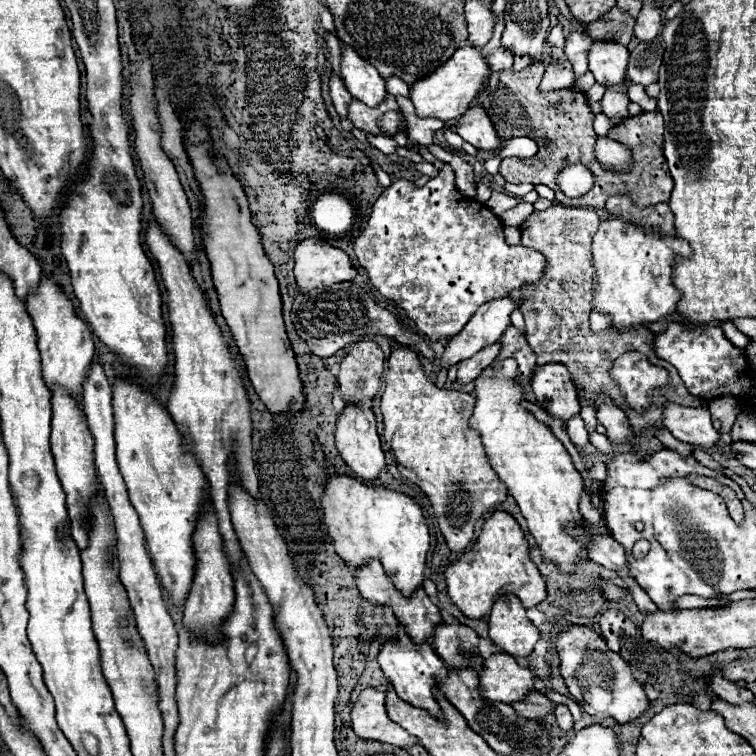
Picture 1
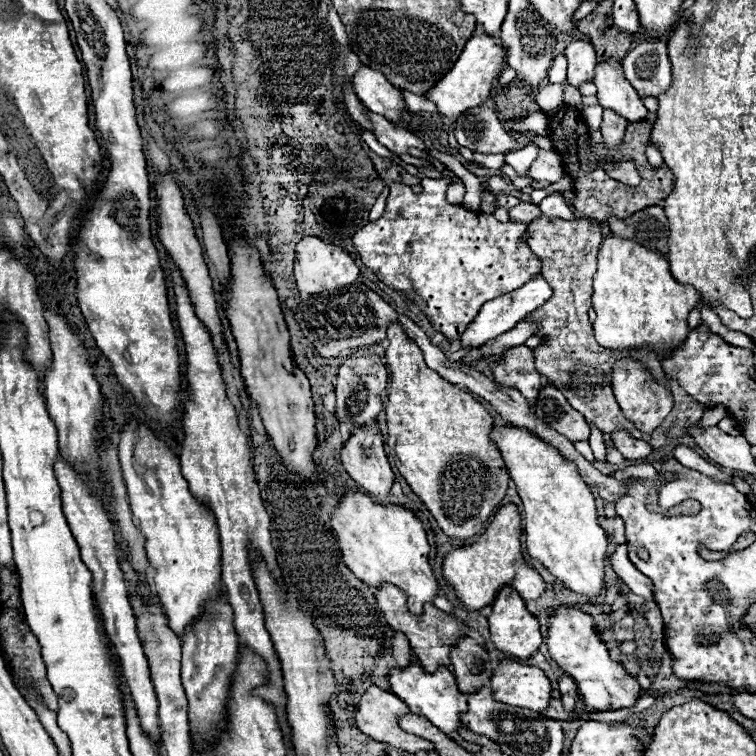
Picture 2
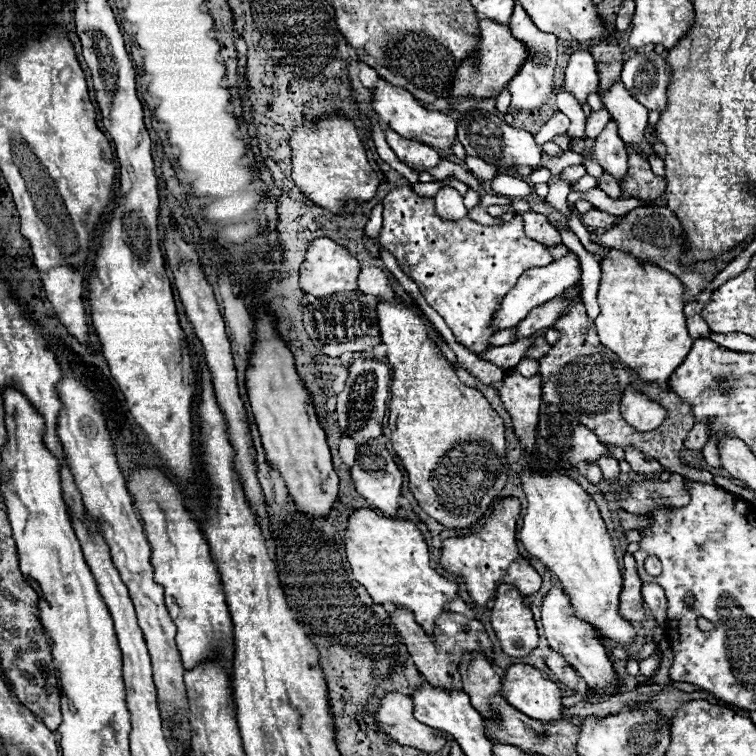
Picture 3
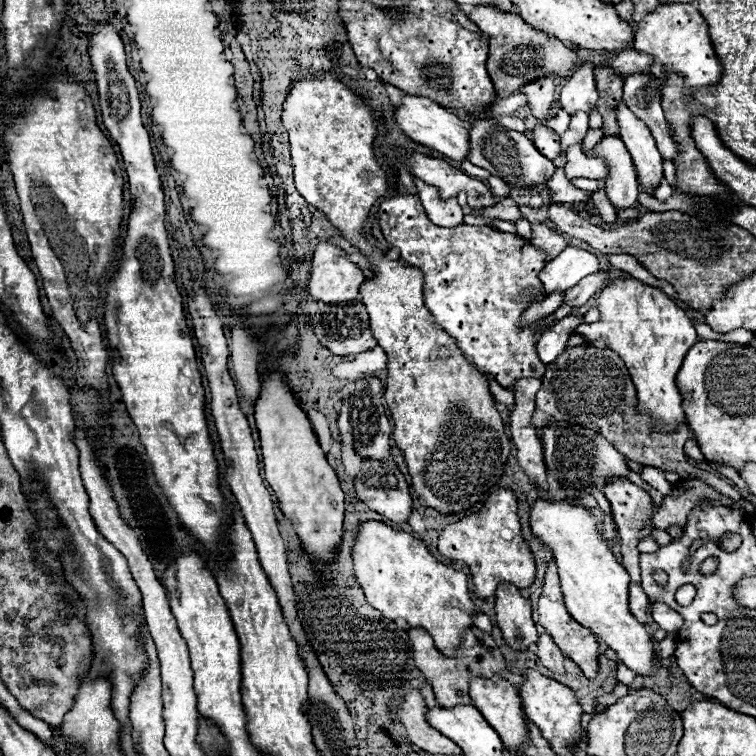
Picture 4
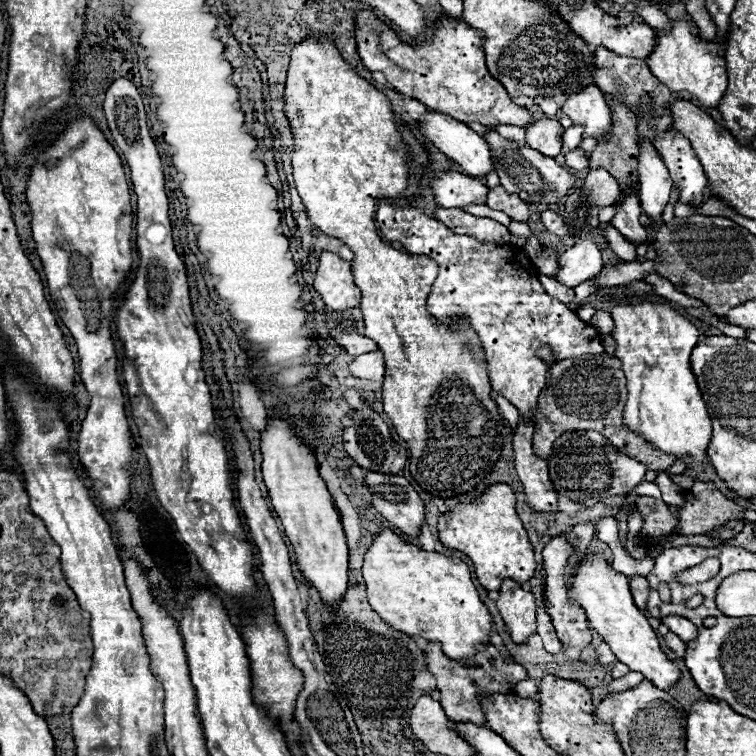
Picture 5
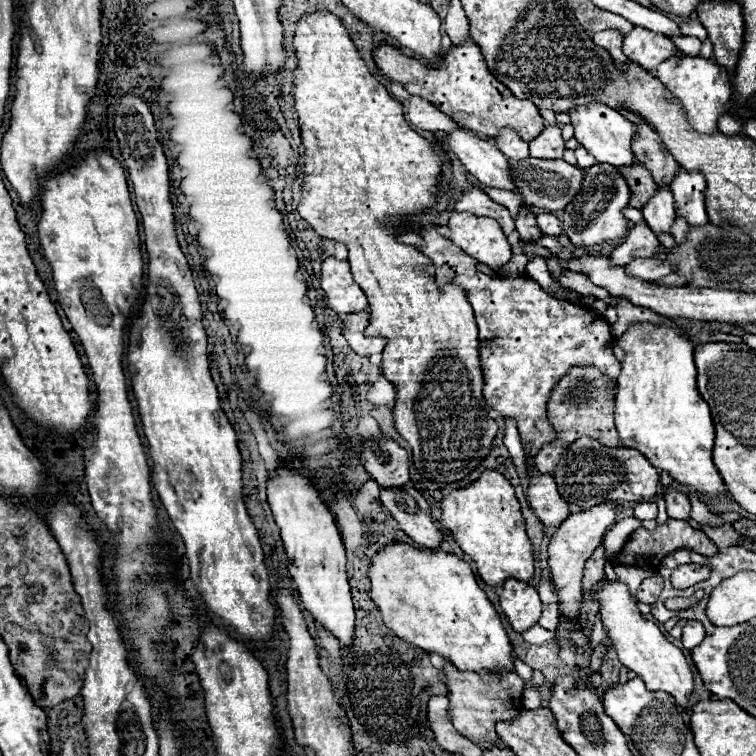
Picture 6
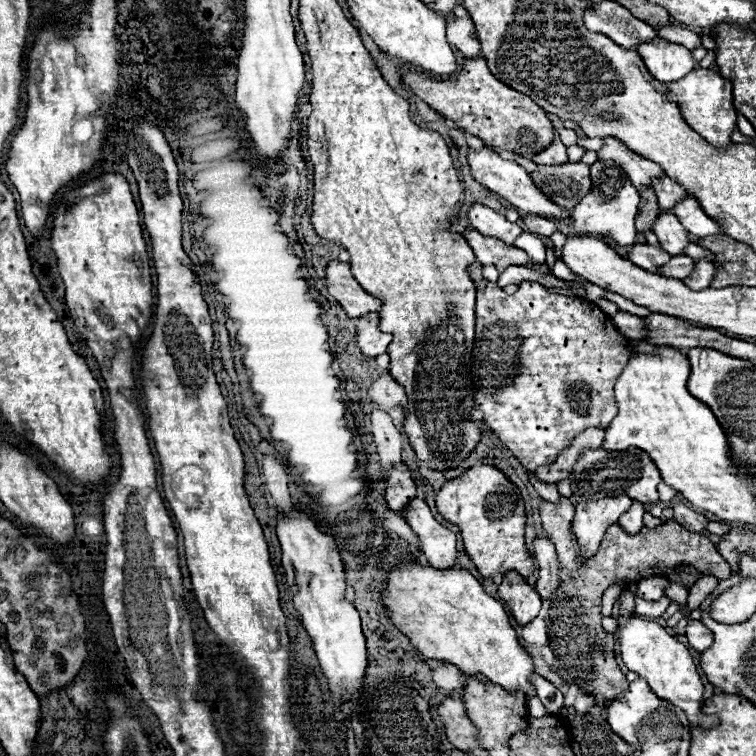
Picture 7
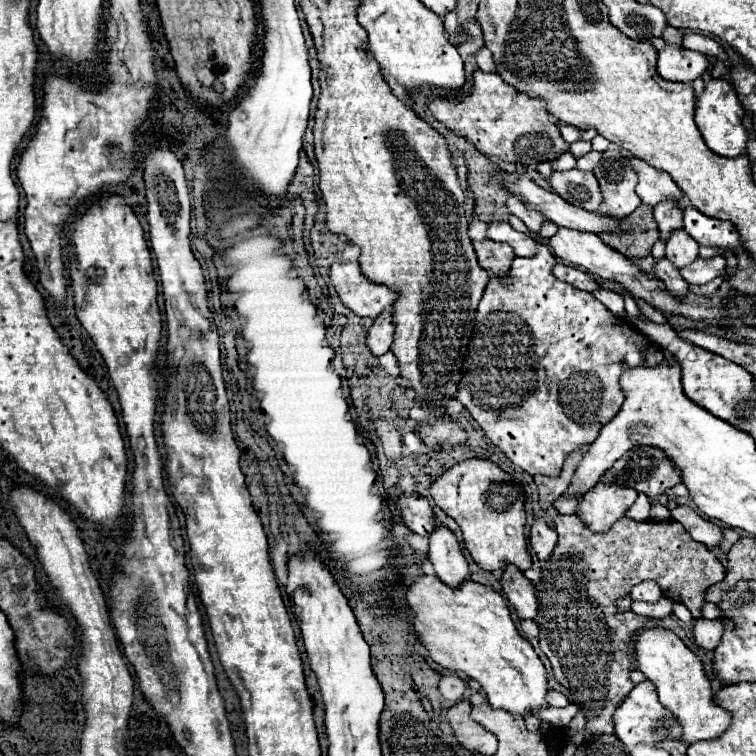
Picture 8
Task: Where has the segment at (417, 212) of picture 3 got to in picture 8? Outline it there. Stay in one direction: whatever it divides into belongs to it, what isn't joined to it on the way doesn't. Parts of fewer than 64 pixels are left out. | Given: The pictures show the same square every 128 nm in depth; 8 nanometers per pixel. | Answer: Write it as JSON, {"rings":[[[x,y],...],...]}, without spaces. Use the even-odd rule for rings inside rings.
{"rings":[[[540,244],[534,258],[518,257],[512,262],[510,276],[506,278],[506,286],[500,282],[498,276],[490,274],[488,288],[484,290],[484,298],[480,300],[480,306],[476,310],[476,324],[474,324],[474,332],[472,332],[472,338],[468,344],[468,354],[466,354],[466,360],[462,366],[462,380],[458,382],[458,392],[456,392],[456,398],[466,406],[466,410],[478,422],[482,432],[490,438],[490,442],[496,448],[500,448],[500,452],[506,454],[506,458],[510,458],[510,462],[514,462],[516,466],[520,466],[522,470],[526,470],[532,476],[542,474],[542,476],[552,476],[552,478],[560,476],[562,464],[564,464],[566,456],[570,456],[570,452],[576,452],[584,444],[594,442],[600,428],[620,412],[622,402],[624,402],[624,392],[620,388],[622,372],[626,368],[652,368],[652,366],[662,364],[662,360],[664,360],[662,350],[656,344],[650,344],[650,340],[646,340],[646,336],[642,336],[636,328],[630,328],[630,324],[626,324],[624,318],[614,316],[600,300],[594,298],[594,294],[578,290],[572,284],[558,280],[552,274],[554,264],[556,264],[556,259],[549,247]]]}

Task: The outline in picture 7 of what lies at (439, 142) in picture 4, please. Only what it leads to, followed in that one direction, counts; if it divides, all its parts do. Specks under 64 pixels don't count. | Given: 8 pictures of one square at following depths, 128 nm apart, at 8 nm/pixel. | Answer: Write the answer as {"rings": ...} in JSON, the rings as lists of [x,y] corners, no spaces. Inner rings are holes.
{"rings":[[[482,148],[480,152],[474,152],[470,150],[468,152],[468,162],[470,162],[470,172],[472,176],[482,184],[486,186],[488,190],[492,190],[494,194],[502,196],[504,200],[508,200],[512,206],[520,208],[524,214],[536,214],[536,216],[542,216],[542,218],[550,218],[550,220],[568,220],[570,218],[570,212],[560,208],[558,204],[554,204],[552,200],[548,200],[538,188],[536,184],[532,182],[532,178],[528,176],[528,172],[518,166],[516,162],[510,162],[510,160],[502,160],[498,156],[498,152],[494,152],[492,148]]]}

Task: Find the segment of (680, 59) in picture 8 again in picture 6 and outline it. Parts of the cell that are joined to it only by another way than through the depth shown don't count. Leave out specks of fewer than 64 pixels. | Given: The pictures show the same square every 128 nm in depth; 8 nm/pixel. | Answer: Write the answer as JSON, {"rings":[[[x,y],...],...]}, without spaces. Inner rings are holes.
{"rings":[[[634,26],[634,30],[624,38],[622,50],[626,52],[626,56],[632,62],[640,64],[648,72],[654,72],[658,68],[658,64],[662,64],[664,60],[684,54],[664,34],[656,34],[646,28],[640,28],[640,26]]]}

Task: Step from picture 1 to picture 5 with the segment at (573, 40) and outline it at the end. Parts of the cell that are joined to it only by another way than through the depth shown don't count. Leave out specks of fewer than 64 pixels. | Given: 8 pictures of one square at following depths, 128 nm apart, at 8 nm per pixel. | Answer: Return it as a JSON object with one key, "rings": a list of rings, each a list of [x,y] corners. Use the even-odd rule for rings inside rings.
{"rings":[[[596,84],[588,86],[580,94],[572,94],[562,106],[562,114],[566,114],[574,124],[584,126],[582,138],[594,138],[602,142],[610,136],[612,110]]]}

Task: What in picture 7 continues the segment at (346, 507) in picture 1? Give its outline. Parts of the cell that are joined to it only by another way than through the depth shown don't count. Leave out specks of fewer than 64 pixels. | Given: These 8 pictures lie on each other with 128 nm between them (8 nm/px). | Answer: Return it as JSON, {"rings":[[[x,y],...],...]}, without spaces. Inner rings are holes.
{"rings":[[[400,562],[386,580],[386,594],[384,594],[384,606],[390,610],[392,622],[400,628],[402,634],[406,634],[414,648],[418,648],[426,658],[442,660],[448,664],[458,666],[468,676],[482,676],[490,684],[498,684],[506,688],[508,692],[524,692],[526,700],[536,696],[534,686],[530,684],[530,676],[534,674],[534,662],[532,656],[526,652],[526,648],[518,642],[516,630],[510,624],[508,612],[504,606],[494,600],[490,594],[484,592],[482,584],[468,574],[466,570],[454,568],[454,570],[438,570],[432,566],[420,566],[418,562]]]}

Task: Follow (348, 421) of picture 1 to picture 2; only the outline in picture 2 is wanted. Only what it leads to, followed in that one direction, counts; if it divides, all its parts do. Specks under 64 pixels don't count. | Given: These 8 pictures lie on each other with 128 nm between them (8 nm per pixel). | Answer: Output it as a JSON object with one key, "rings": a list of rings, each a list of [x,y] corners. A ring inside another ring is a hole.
{"rings":[[[372,428],[352,430],[340,456],[350,478],[378,502],[386,504],[394,484],[394,472],[384,452],[382,434]]]}

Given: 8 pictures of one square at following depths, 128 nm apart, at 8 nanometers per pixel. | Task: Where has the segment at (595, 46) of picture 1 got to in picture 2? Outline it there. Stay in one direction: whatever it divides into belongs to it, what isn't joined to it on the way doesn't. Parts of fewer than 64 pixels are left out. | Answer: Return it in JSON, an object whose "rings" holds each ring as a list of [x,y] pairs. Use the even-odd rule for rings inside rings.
{"rings":[[[614,60],[598,64],[594,84],[598,88],[598,104],[602,108],[610,108],[618,112],[630,124],[646,120],[648,110],[642,104],[640,96],[634,92],[634,88],[624,78],[622,64]]]}

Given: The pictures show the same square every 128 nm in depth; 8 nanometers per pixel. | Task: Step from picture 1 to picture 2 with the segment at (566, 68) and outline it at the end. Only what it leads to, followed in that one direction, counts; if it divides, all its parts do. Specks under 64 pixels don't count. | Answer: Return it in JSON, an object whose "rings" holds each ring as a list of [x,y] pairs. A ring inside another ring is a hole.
{"rings":[[[558,84],[542,86],[538,90],[538,94],[536,94],[536,102],[540,104],[540,108],[546,114],[556,114],[564,106],[564,102],[562,102],[562,86],[558,86]]]}

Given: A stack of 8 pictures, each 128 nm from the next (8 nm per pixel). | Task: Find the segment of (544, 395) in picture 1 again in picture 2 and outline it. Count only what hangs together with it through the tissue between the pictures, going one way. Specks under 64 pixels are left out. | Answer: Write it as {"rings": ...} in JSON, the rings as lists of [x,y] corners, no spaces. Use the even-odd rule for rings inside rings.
{"rings":[[[544,384],[536,400],[536,416],[552,426],[558,434],[566,436],[570,442],[580,442],[590,438],[590,426],[580,412],[576,412],[562,392],[552,384]]]}

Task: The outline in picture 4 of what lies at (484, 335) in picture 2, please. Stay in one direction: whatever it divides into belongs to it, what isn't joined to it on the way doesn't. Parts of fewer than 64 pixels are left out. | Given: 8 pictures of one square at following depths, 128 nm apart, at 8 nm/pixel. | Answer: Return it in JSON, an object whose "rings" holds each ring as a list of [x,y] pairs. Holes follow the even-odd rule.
{"rings":[[[568,246],[560,252],[560,256],[556,256],[542,268],[538,278],[544,284],[544,292],[550,294],[554,290],[568,290],[576,286],[584,276],[594,272],[598,272],[596,254]],[[562,254],[574,254],[574,256],[562,256]]]}

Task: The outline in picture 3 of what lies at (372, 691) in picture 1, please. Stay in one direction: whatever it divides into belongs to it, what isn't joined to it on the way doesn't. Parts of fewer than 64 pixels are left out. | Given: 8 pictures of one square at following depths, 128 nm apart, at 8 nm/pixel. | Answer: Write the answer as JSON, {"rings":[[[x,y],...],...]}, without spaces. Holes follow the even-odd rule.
{"rings":[[[388,692],[382,696],[376,720],[380,728],[386,734],[390,734],[398,744],[412,746],[428,754],[440,752],[448,740],[430,730],[426,724],[418,722],[412,716],[412,710],[414,710],[412,696],[402,692]]]}

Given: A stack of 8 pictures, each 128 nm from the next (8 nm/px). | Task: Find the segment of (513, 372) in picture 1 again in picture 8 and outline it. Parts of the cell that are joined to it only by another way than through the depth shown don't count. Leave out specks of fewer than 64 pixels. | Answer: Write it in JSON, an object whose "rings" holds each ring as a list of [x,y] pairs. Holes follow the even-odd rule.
{"rings":[[[650,628],[640,632],[634,642],[638,670],[644,672],[650,682],[654,682],[660,704],[678,718],[682,726],[682,740],[686,744],[694,744],[698,740],[714,740],[728,730],[732,716],[714,704],[712,686],[704,672],[704,664],[674,632],[664,628]]]}

